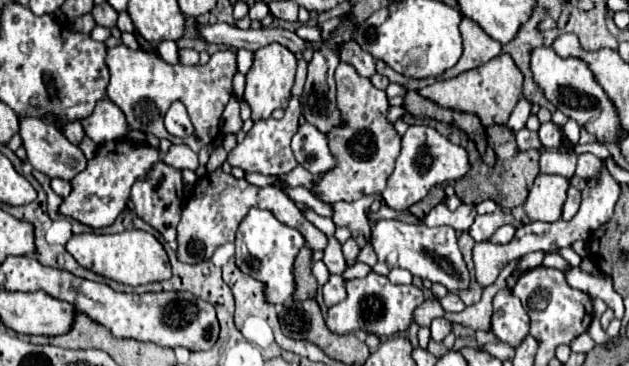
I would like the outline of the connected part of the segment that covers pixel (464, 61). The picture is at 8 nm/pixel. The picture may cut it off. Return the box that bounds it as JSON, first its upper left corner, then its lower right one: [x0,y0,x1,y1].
[442,18,502,78]

